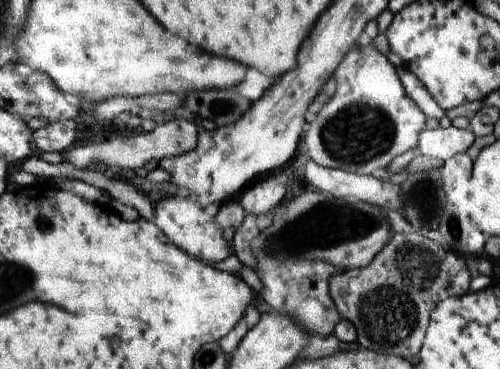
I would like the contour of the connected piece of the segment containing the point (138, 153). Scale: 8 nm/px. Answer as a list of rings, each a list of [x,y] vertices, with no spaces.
[[[172,120],[167,124],[157,124],[151,132],[144,134],[140,132],[137,136],[124,136],[114,138],[104,144],[87,144],[78,146],[70,151],[64,152],[64,162],[72,164],[77,169],[94,170],[94,168],[115,171],[120,169],[135,170],[144,167],[144,164],[152,160],[162,160],[168,156],[178,156],[184,152],[192,152],[198,144],[199,127],[188,120]]]

